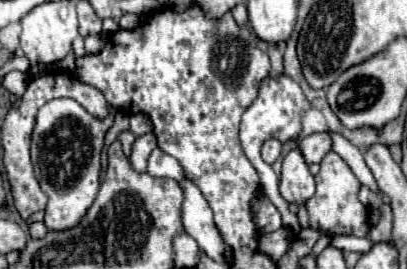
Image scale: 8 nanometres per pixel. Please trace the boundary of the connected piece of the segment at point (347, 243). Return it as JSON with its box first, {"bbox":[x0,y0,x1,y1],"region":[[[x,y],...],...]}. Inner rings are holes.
{"bbox":[321,232,373,252],"region":[[[321,232],[323,236],[329,236],[331,242],[329,246],[339,248],[343,252],[369,252],[373,242],[369,238],[357,238],[357,236],[343,236],[343,234],[331,234],[331,232]]]}

